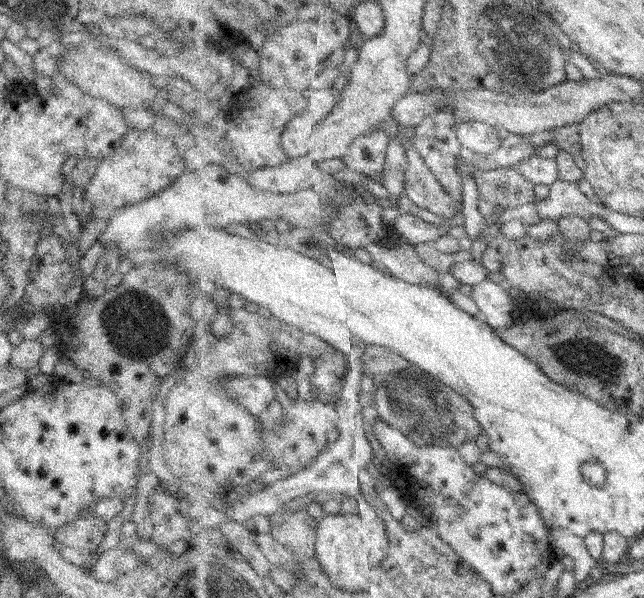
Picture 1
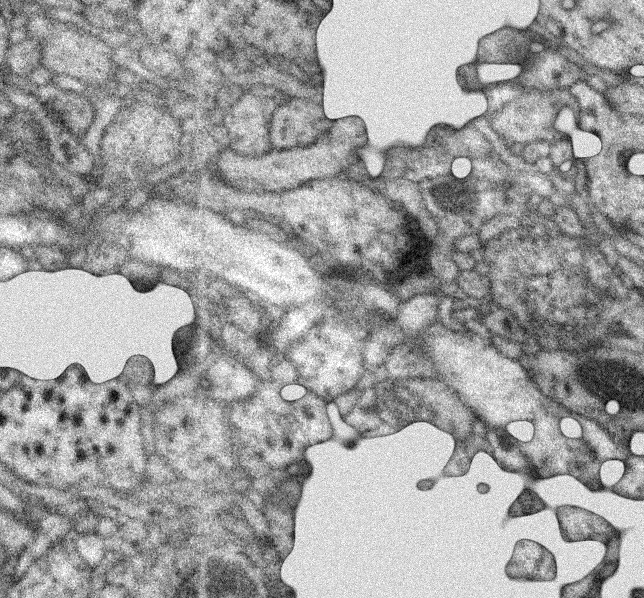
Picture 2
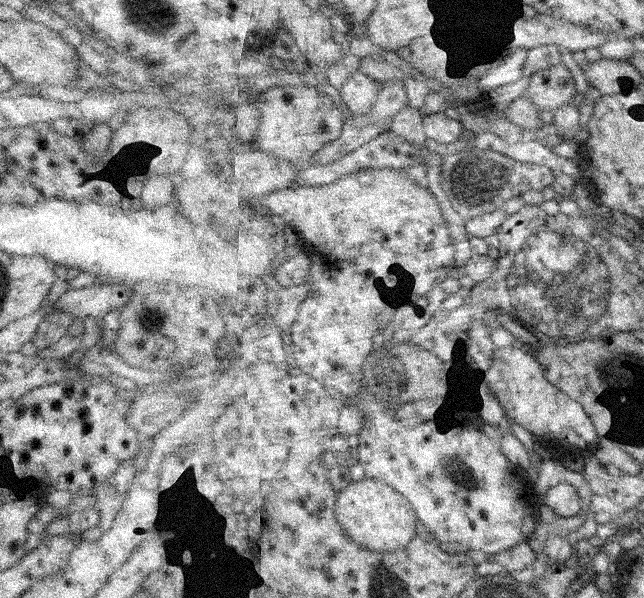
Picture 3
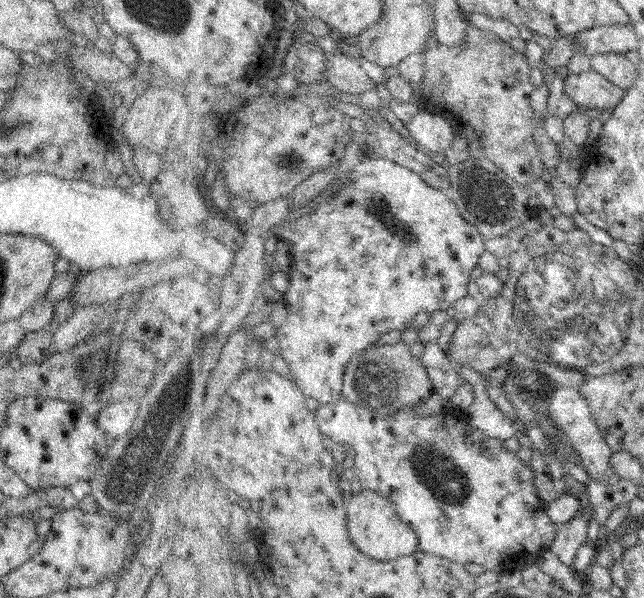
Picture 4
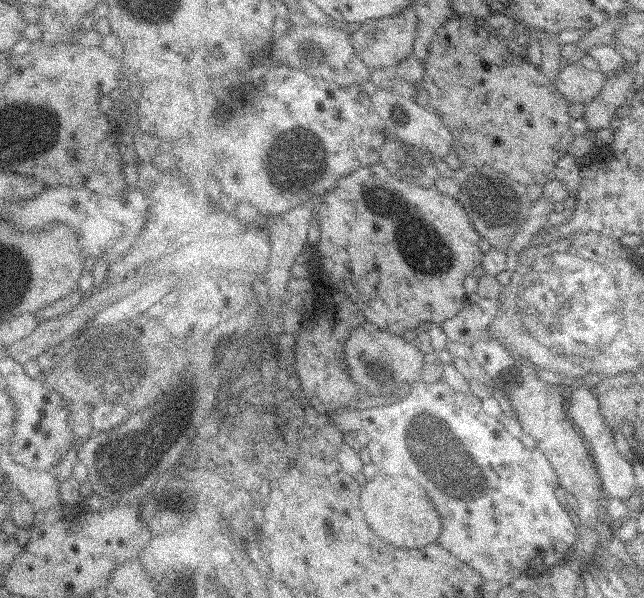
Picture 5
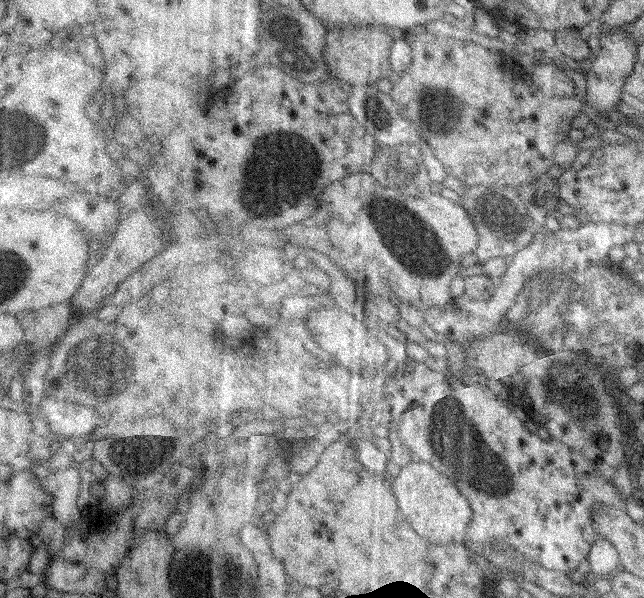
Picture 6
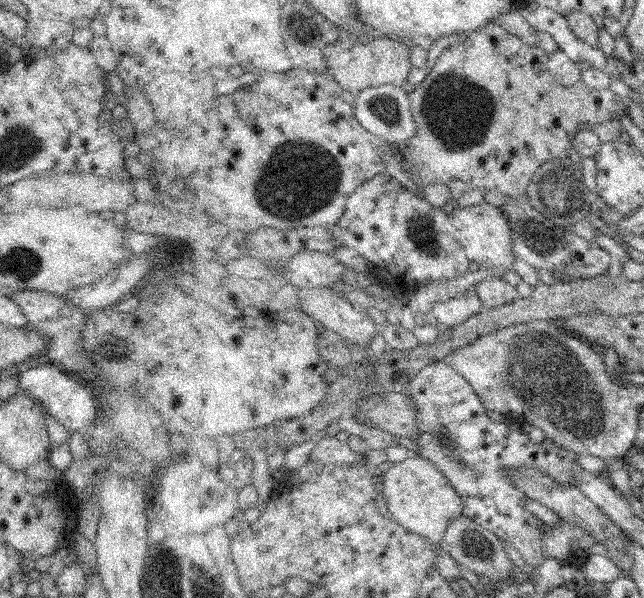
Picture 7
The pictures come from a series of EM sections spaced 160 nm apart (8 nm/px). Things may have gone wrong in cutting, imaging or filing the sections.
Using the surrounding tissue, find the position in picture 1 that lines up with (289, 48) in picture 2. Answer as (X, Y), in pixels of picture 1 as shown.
(289, 60)

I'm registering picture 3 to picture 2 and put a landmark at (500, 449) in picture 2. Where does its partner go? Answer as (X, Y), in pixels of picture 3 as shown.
(494, 433)

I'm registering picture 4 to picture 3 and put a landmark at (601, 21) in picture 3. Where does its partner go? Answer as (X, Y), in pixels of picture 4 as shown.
(599, 39)

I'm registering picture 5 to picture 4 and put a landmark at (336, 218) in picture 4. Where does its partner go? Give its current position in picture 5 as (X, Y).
(339, 219)

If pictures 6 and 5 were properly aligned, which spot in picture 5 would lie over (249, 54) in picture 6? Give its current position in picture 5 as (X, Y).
(265, 51)

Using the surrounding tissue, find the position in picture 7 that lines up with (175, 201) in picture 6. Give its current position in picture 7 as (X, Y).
(190, 204)

